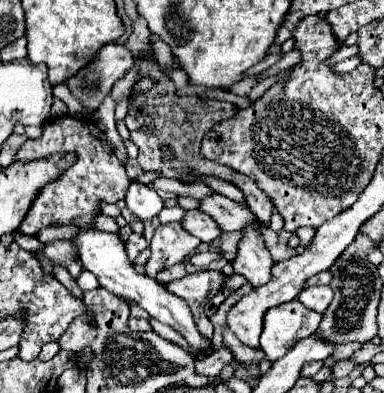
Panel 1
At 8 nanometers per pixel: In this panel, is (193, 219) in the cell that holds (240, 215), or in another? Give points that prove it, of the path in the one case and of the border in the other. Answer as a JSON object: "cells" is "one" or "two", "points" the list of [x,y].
{"cells":"two","points":[[198,210],[201,210],[202,212],[204,212],[204,214],[207,214],[216,224],[218,224],[220,230],[223,230],[223,233]]}

